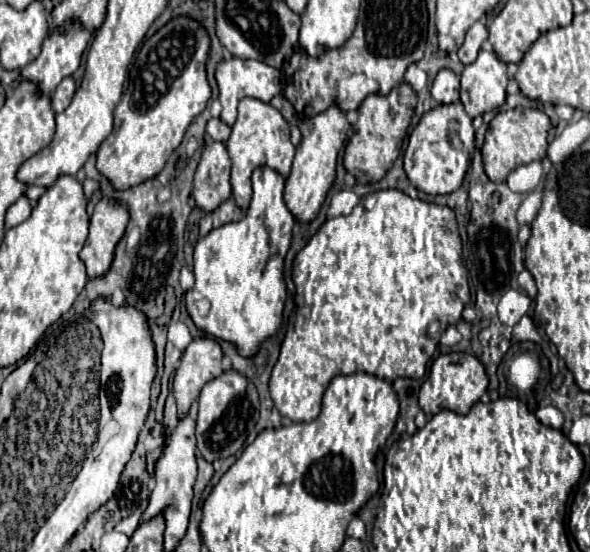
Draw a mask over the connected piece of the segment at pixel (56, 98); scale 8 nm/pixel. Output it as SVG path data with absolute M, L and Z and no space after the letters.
M72 77L62 79L62 83L60 83L60 85L56 87L56 91L52 93L52 109L54 109L56 113L64 111L64 109L68 107L68 103L72 101L74 91L76 91L76 83L74 83L74 79L72 79Z

